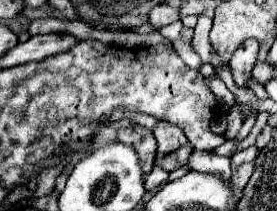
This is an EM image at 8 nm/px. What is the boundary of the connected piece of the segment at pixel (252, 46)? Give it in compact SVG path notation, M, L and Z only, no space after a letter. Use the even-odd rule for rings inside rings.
M250 39L248 43L242 43L229 62L229 67L234 81L238 87L248 87L248 77L252 75L252 69L256 65L258 57L258 41Z

